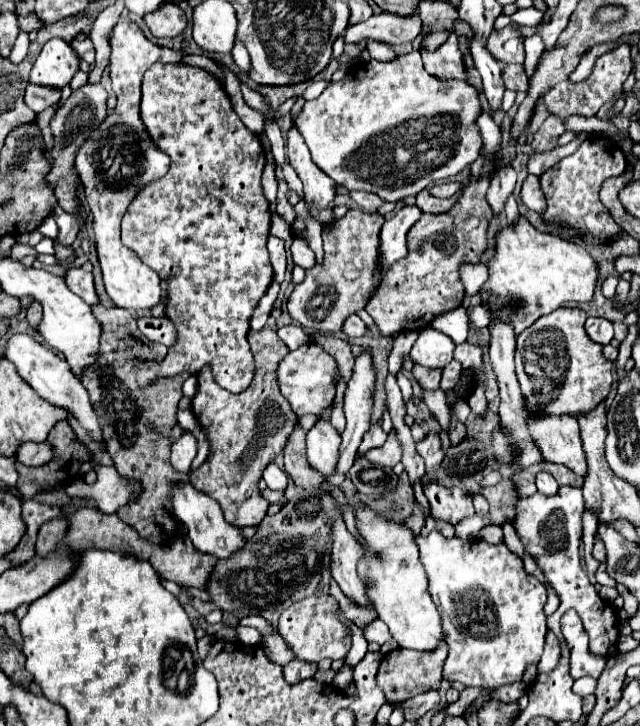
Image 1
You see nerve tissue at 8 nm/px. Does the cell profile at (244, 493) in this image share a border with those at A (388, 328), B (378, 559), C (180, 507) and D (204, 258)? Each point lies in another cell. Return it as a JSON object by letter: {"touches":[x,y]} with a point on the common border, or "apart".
{"A":"apart","B":"apart","C":{"touches":[216,501]},"D":{"touches":[253,370]}}

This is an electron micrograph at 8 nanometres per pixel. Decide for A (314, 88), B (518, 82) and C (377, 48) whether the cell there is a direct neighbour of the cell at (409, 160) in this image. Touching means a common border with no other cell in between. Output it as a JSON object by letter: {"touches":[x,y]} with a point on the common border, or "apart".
{"A":{"touches":[321,93]},"B":"apart","C":{"touches":[383,61]}}

